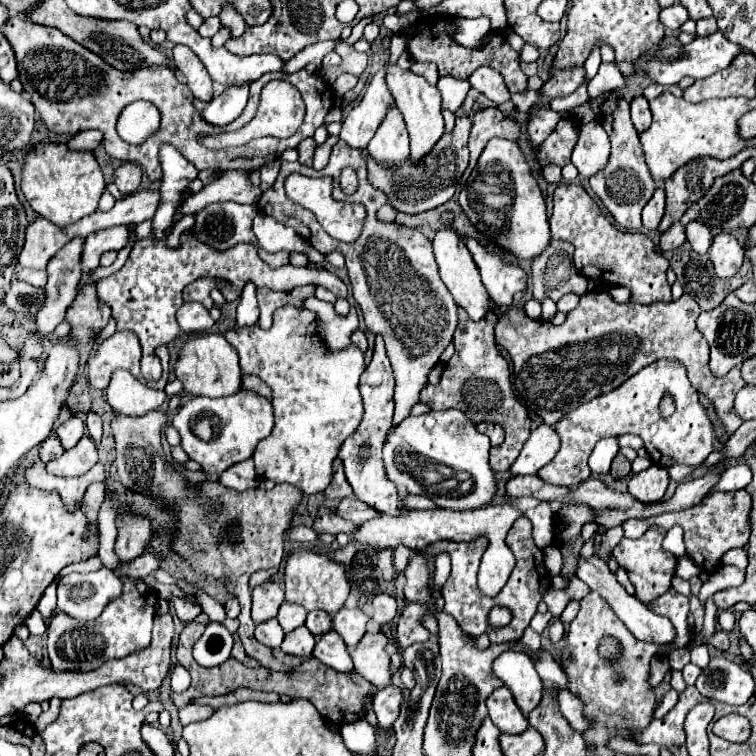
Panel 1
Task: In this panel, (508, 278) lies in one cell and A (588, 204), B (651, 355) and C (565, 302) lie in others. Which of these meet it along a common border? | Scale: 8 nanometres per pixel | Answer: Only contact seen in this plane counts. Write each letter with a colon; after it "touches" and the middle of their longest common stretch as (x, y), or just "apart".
A: apart
B: touches (508, 308)
C: apart

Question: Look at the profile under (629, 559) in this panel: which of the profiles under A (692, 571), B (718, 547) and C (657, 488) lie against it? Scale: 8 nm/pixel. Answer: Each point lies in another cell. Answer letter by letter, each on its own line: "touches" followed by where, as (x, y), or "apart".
A: touches (675, 566)
B: touches (658, 528)
C: apart

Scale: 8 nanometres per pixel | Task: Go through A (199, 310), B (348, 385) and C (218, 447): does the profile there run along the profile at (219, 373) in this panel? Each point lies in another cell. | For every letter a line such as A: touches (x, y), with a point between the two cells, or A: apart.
A: touches (198, 334)
B: touches (236, 353)
C: touches (217, 397)

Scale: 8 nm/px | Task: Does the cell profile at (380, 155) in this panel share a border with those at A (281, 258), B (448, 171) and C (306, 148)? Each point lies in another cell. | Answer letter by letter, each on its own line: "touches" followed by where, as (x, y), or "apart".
A: apart
B: touches (382, 166)
C: apart

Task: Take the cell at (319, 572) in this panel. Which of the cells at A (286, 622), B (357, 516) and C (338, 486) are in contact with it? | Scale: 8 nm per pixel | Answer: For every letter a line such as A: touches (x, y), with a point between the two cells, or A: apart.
A: touches (296, 603)
B: apart
C: apart

